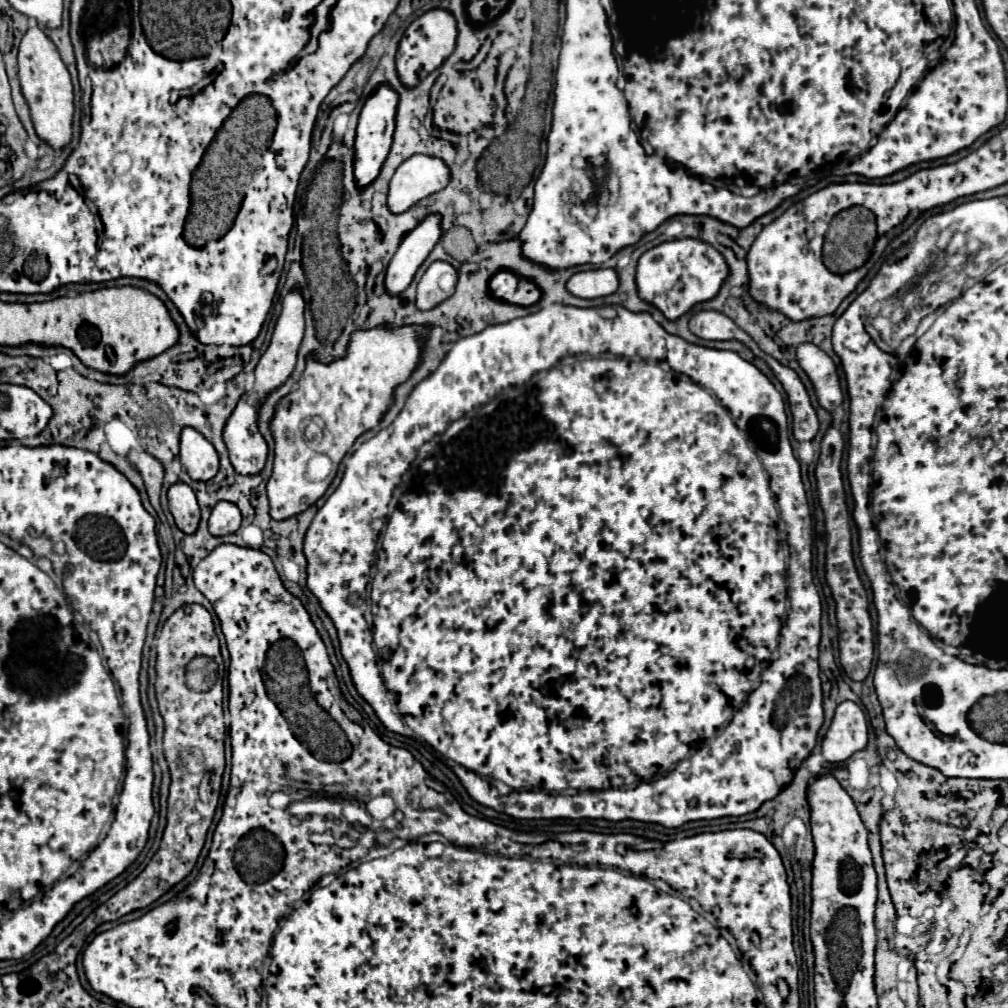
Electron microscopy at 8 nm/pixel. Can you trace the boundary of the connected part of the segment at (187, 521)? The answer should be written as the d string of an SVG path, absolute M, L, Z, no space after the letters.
M174 484L168 490L168 504L170 512L176 520L176 526L184 534L194 534L200 524L200 506L196 502L196 496L188 484Z

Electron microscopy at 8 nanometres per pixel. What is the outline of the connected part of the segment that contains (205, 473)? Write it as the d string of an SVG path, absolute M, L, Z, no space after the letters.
M184 428L180 436L180 462L192 480L210 480L218 472L214 446L194 428Z

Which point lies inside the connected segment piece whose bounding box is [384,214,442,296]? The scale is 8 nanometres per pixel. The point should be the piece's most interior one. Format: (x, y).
(415, 248)

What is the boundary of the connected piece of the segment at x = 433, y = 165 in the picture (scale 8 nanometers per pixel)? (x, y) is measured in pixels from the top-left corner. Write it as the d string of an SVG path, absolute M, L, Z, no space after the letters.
M416 154L402 162L390 180L388 208L402 214L426 196L442 190L450 180L448 166L440 158Z

